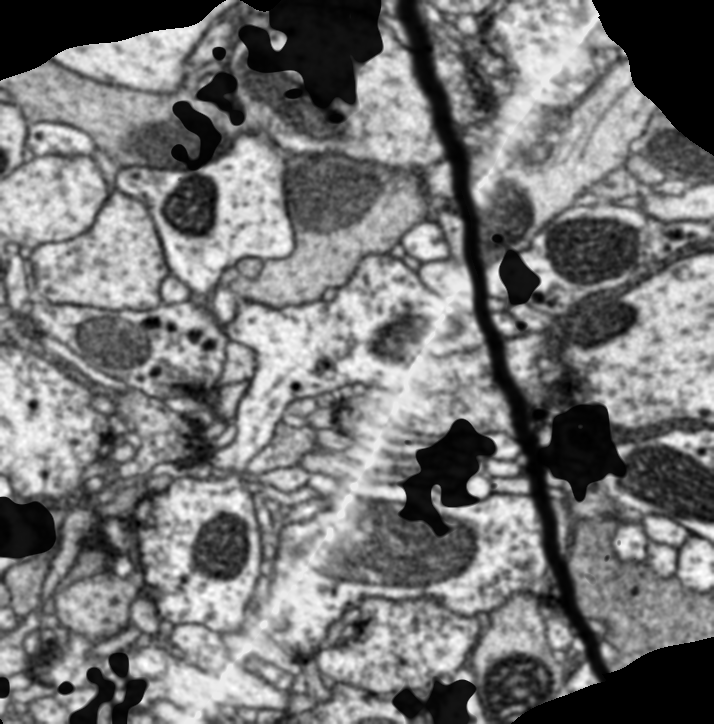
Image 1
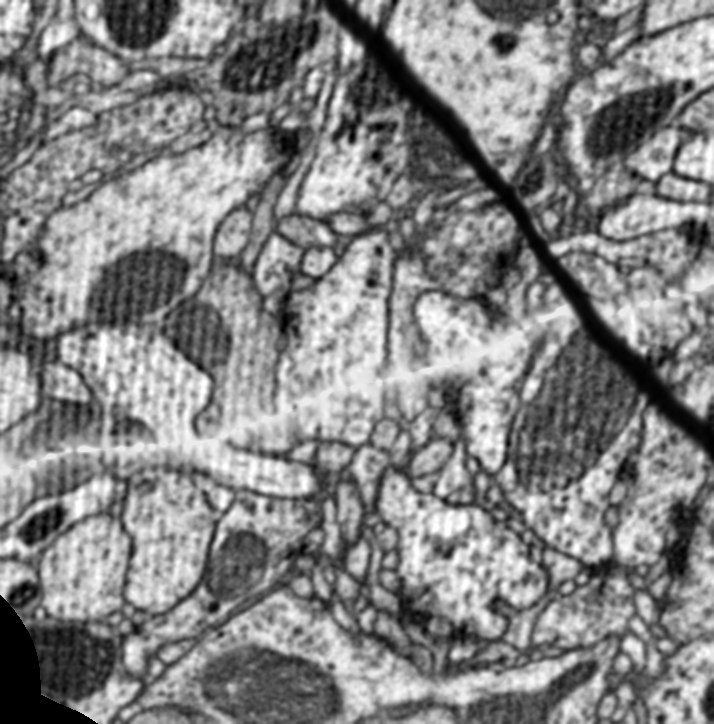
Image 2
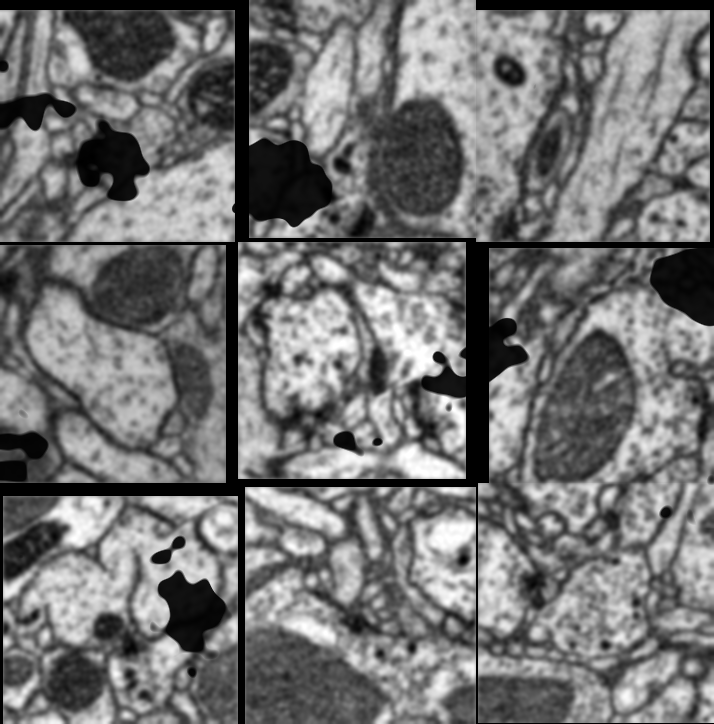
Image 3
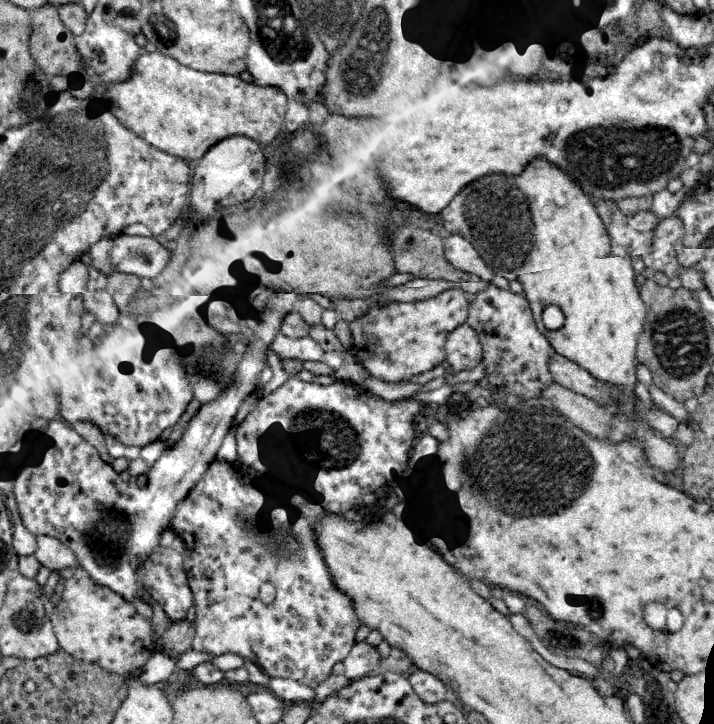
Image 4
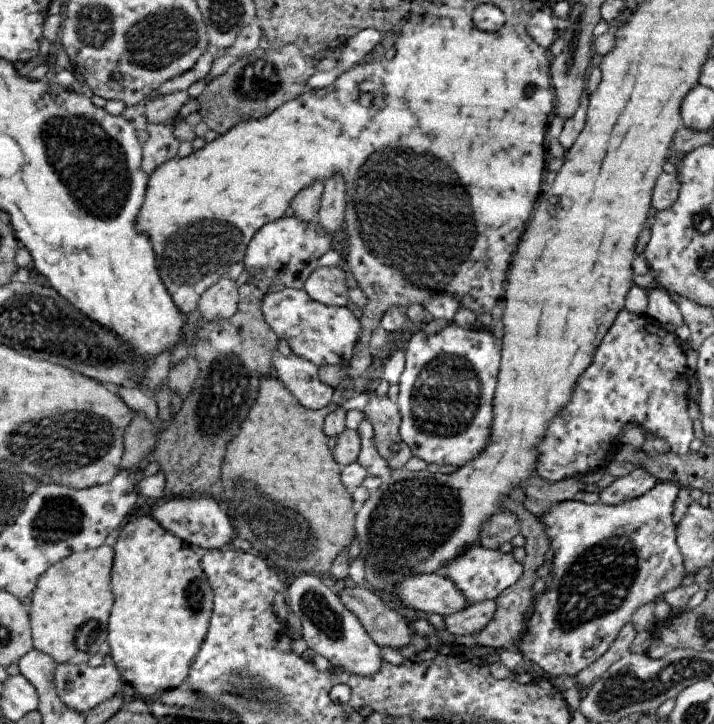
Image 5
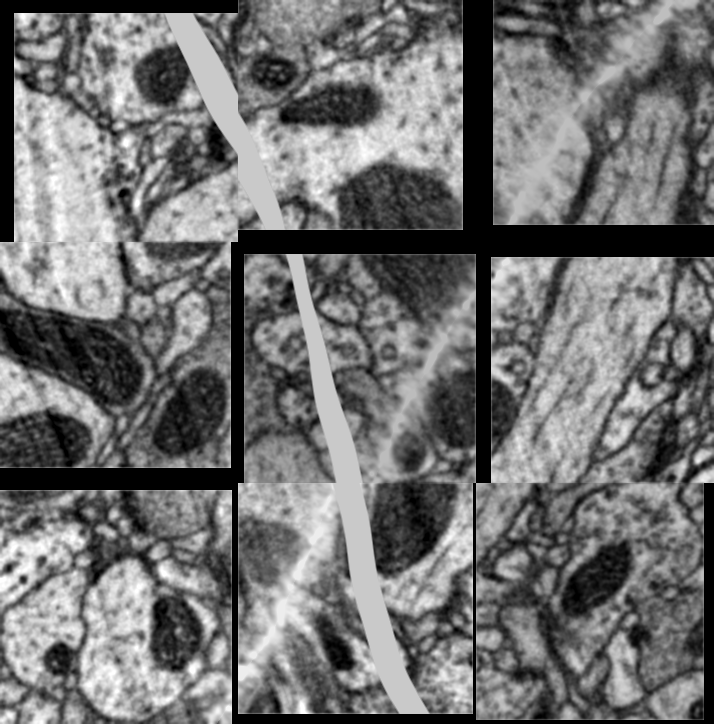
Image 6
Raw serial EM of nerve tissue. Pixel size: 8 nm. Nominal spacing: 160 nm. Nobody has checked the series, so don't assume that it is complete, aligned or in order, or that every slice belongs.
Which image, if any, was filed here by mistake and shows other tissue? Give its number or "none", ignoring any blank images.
none

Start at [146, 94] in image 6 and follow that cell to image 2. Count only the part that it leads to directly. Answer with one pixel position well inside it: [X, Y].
[140, 15]

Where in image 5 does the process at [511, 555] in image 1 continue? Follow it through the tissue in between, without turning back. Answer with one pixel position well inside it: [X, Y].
[642, 381]

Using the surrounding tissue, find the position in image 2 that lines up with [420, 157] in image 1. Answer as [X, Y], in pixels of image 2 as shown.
[193, 226]

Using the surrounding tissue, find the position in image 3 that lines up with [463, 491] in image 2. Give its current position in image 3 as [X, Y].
[461, 501]

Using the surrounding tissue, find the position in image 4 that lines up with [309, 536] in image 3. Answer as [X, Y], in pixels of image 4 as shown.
[191, 248]

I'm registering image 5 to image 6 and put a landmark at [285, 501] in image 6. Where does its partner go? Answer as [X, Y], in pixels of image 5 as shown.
[307, 499]

